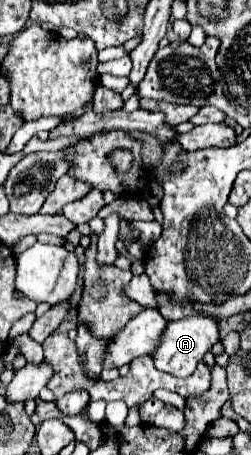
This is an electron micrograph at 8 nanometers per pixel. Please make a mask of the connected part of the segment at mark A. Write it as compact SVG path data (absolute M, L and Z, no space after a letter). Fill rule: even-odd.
M184 318L170 322L164 332L164 340L160 348L154 352L154 364L158 370L168 372L176 378L188 378L216 342L220 342L220 328L218 322L212 318Z

